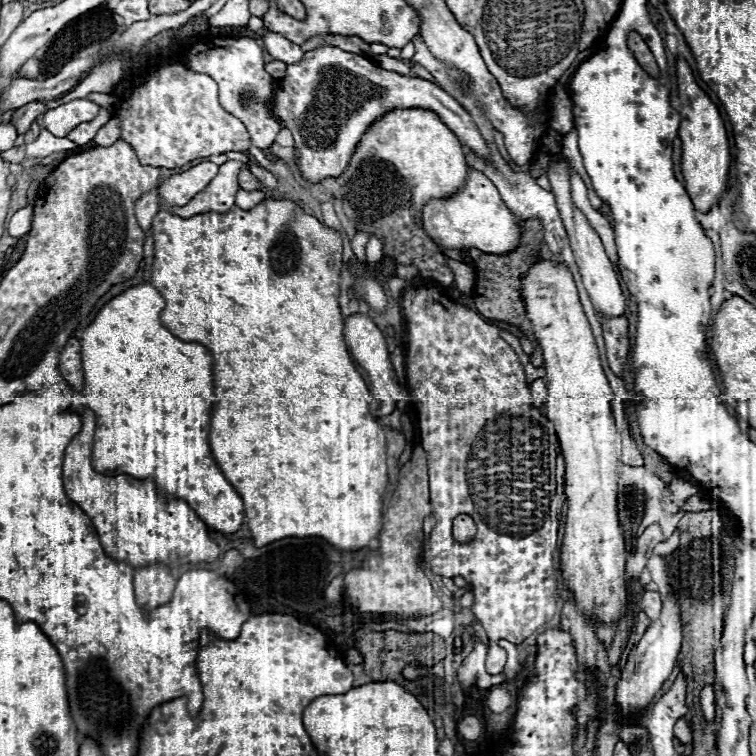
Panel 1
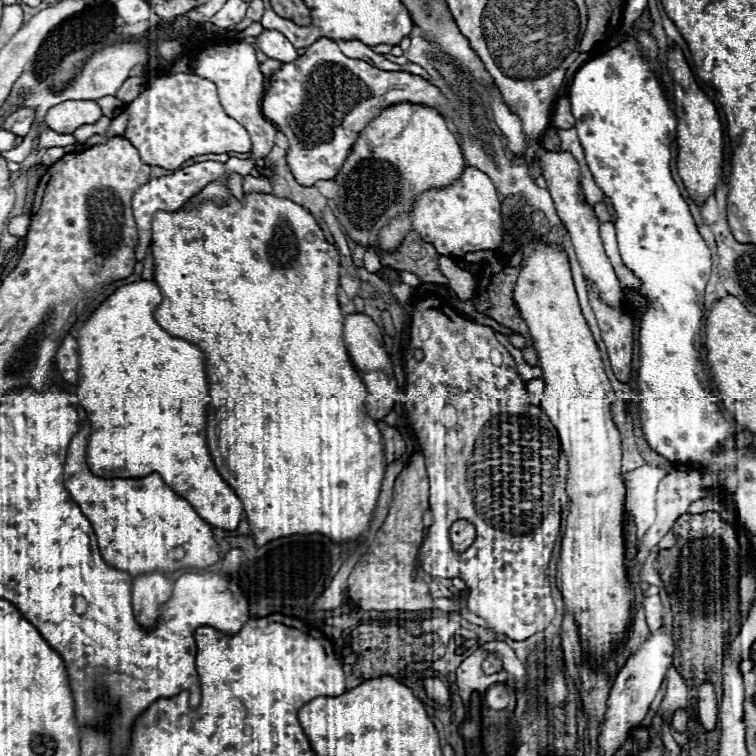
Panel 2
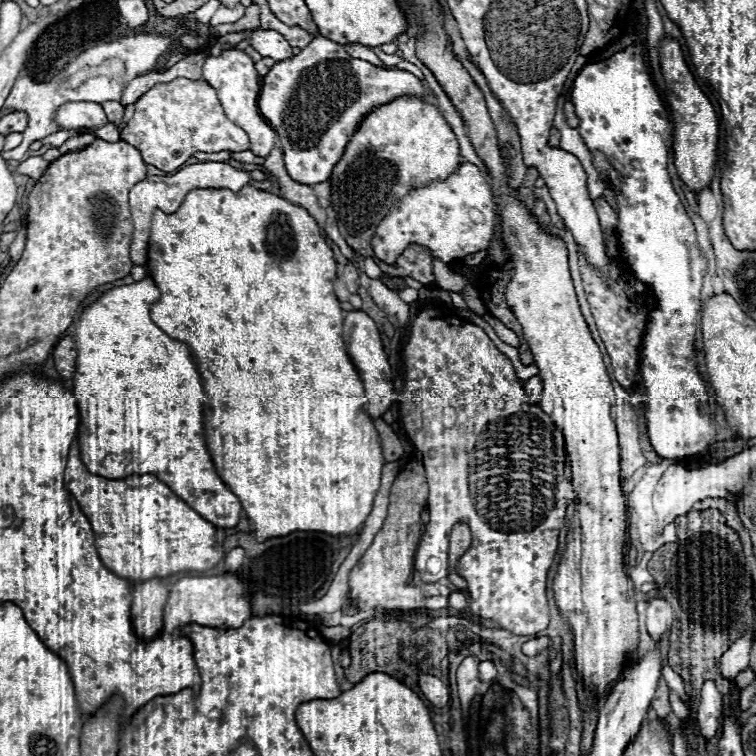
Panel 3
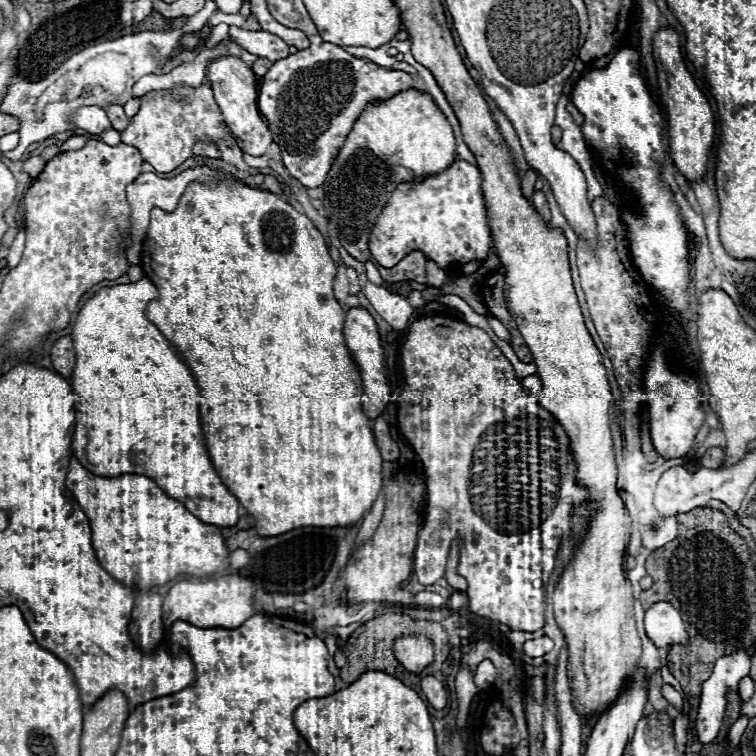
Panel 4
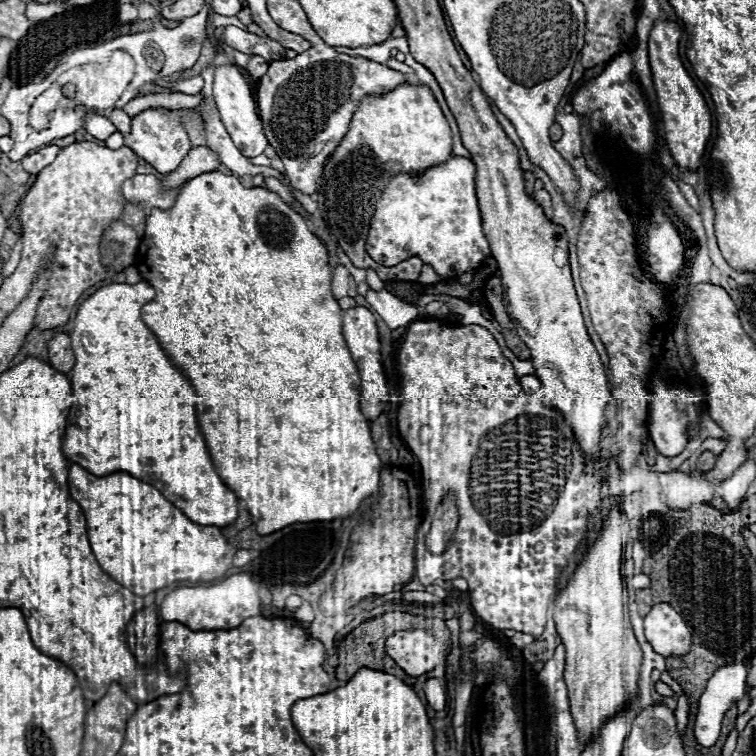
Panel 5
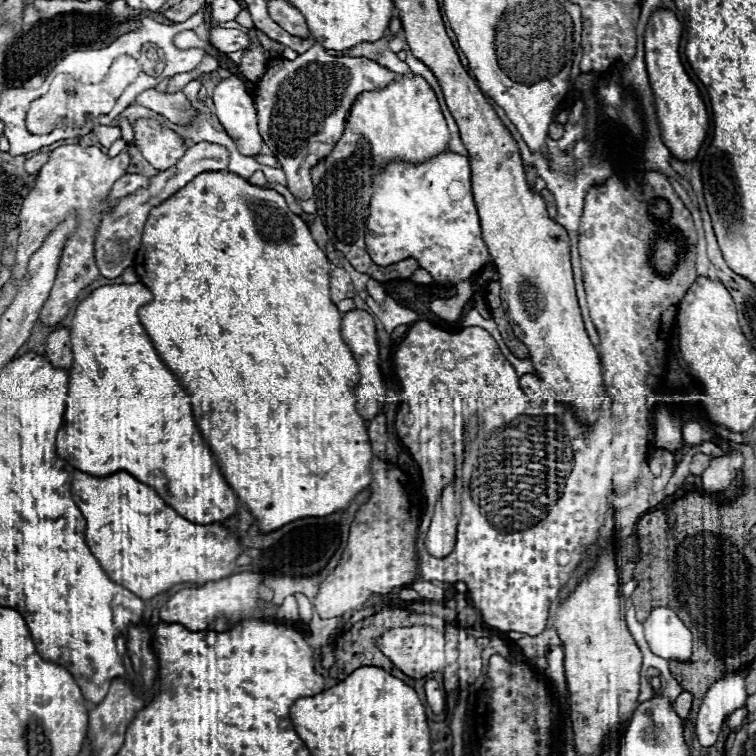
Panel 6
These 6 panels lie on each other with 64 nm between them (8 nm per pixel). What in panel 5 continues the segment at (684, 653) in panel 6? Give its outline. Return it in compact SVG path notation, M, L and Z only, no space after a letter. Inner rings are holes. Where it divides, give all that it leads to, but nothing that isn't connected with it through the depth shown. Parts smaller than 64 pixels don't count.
M656 604L644 616L644 634L660 656L684 656L690 652L692 632L670 604Z

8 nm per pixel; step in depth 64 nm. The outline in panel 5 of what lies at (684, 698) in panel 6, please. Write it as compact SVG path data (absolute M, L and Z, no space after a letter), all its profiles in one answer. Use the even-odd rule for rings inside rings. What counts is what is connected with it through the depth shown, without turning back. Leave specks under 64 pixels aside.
M682 694L680 698L678 698L678 706L676 706L676 710L674 710L674 716L676 716L676 720L678 720L678 730L680 730L680 734L684 734L684 730L686 730L686 724L688 724L688 696L686 694Z

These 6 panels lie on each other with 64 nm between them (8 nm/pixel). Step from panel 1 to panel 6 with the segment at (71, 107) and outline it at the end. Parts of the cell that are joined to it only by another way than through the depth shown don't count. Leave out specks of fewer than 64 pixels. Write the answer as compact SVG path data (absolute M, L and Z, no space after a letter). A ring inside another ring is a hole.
M98 126L98 128L94 130L94 134L96 134L96 138L100 140L100 144L106 146L106 148L110 148L118 138L122 138L120 128L114 128L114 126Z

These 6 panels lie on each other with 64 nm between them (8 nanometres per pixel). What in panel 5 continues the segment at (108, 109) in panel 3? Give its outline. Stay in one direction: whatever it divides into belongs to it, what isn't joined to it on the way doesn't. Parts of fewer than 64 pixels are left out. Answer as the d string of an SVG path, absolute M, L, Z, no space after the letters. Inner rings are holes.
M112 110L110 120L112 120L112 124L118 128L118 132L122 132L124 136L130 134L130 120L132 120L132 118L130 118L124 110Z

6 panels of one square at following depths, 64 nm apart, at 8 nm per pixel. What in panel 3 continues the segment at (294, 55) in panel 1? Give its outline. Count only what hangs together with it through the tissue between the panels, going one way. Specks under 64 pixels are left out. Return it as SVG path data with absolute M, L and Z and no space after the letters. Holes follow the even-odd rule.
M252 30L246 34L246 38L250 42L250 46L260 52L262 56L274 58L274 60L286 60L292 54L292 46L274 30Z

